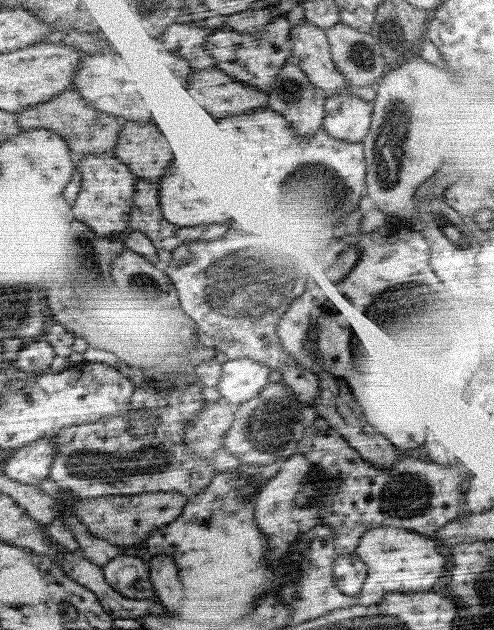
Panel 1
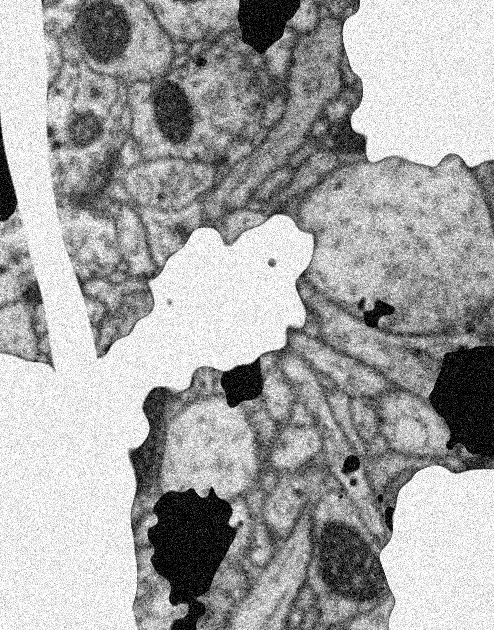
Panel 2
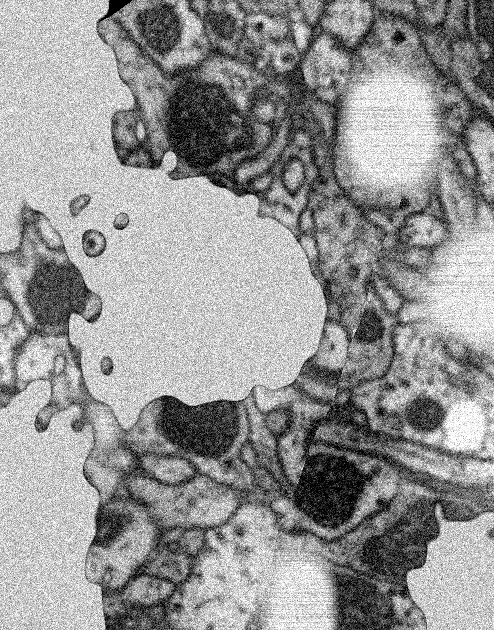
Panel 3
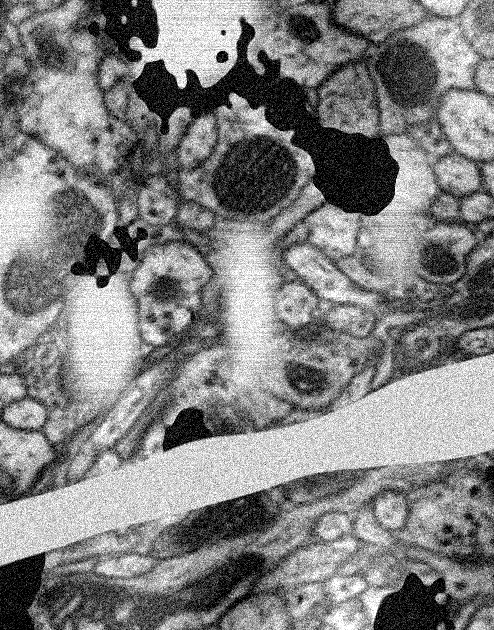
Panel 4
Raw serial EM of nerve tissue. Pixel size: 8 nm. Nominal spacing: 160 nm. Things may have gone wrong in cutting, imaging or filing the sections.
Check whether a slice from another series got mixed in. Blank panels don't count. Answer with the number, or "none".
2

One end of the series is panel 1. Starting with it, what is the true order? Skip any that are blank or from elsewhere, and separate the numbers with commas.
1, 3, 4

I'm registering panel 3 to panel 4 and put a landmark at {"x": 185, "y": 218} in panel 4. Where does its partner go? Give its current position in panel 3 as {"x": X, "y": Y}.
{"x": 259, "y": 463}

